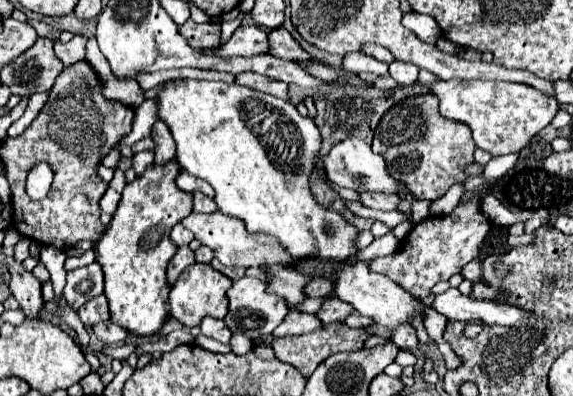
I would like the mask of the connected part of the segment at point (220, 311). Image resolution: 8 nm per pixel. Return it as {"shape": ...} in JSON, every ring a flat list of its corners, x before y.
{"shape":[[194,263,190,269,184,269,174,287,170,289,168,297,168,311,170,317,174,317,178,323,184,327,196,327,204,317,214,317,222,319,228,313,228,301,226,301,226,291,230,287,230,279,210,265,198,265]]}

